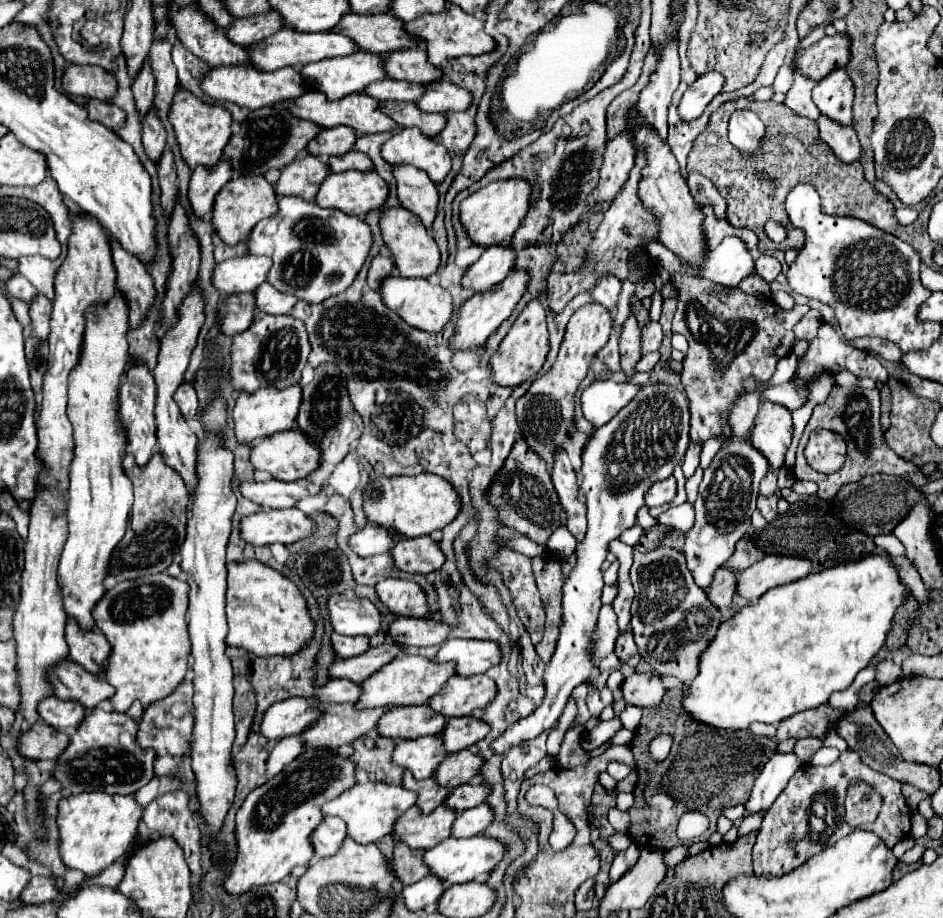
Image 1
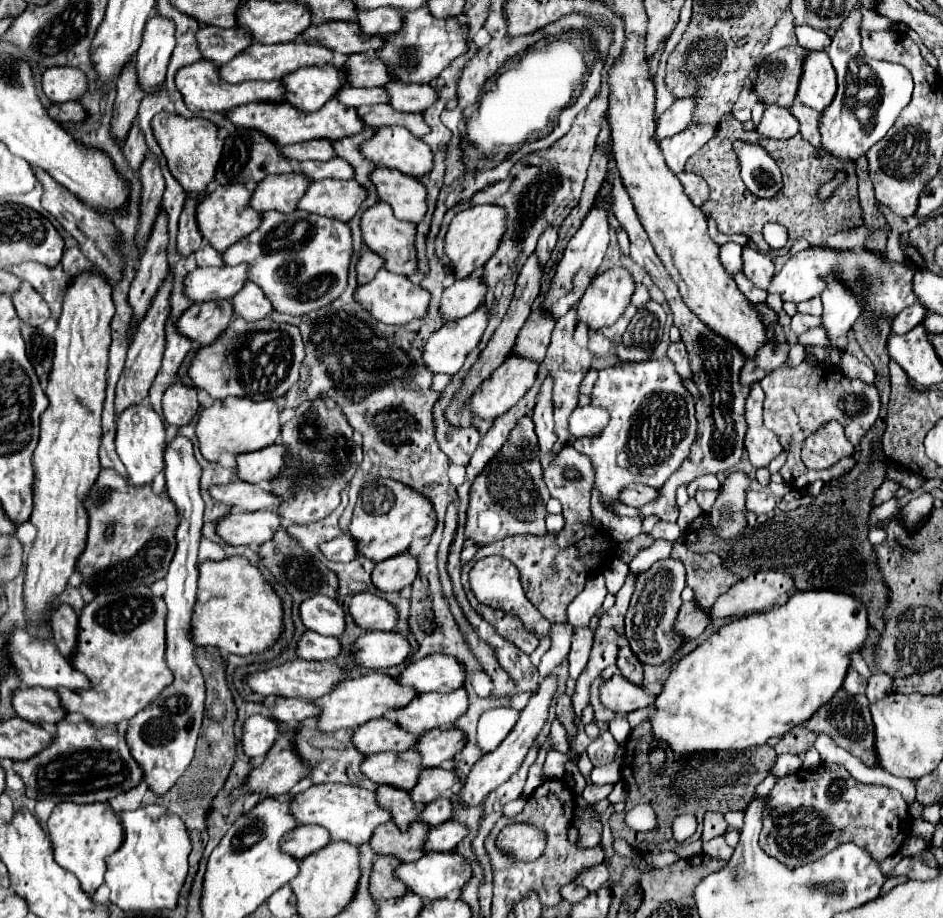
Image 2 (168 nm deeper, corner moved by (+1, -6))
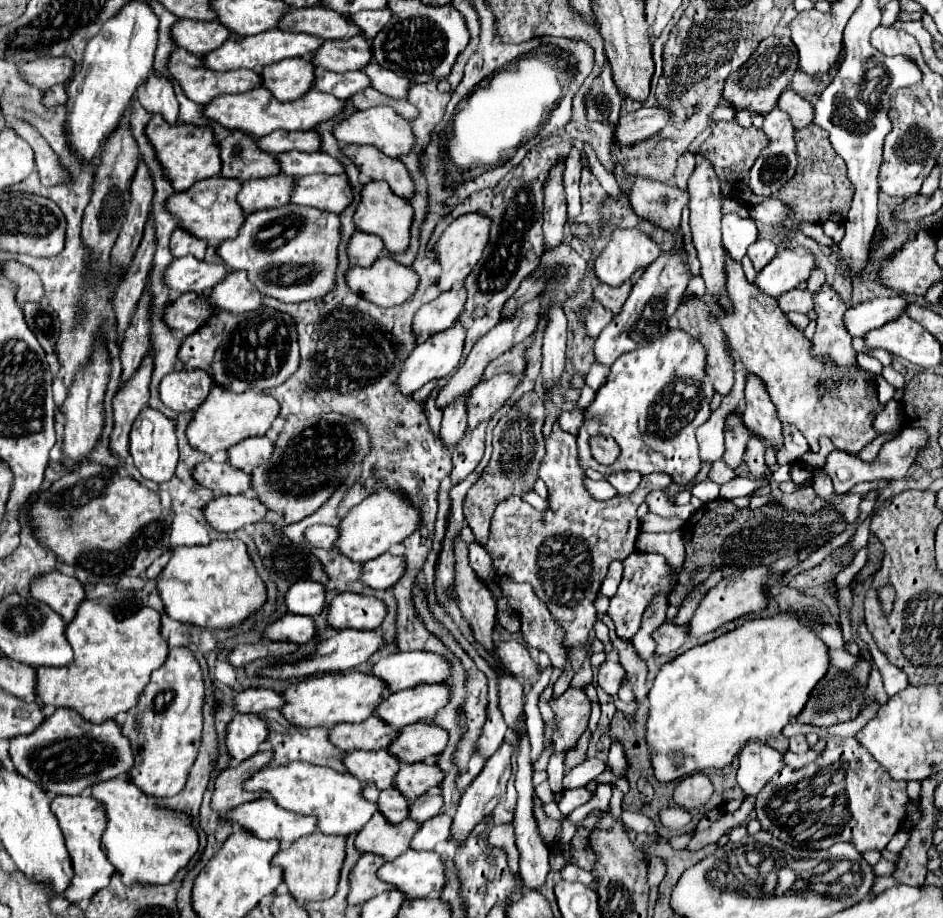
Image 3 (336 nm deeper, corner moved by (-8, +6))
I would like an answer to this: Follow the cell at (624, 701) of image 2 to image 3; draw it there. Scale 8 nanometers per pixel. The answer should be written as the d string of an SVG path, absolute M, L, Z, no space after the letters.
M606 659L606 661L600 665L600 669L598 669L598 685L600 685L608 695L616 697L624 675L626 675L626 671L624 671L624 667L622 667L618 661Z

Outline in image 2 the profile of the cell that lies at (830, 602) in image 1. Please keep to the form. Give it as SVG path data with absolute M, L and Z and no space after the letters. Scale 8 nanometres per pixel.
M823 589L797 591L783 605L729 621L695 651L681 657L665 679L657 701L647 709L629 713L629 725L633 729L649 719L655 739L665 741L677 755L763 745L769 737L783 737L795 725L805 723L825 701L835 697L851 667L851 655L861 651L867 637L867 607L853 595Z

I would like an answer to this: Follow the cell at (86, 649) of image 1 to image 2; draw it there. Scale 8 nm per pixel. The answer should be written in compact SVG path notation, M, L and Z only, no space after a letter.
M59 605L51 613L53 643L65 659L71 659L79 645L79 619L69 605Z

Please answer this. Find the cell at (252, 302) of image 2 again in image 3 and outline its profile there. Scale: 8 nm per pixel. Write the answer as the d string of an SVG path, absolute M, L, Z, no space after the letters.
M232 271L224 281L214 285L208 295L208 301L214 313L228 311L240 315L244 311L260 309L262 293L248 281L246 271Z

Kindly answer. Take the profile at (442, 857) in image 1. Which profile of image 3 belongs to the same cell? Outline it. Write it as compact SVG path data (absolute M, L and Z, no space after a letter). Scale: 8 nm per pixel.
M406 851L378 869L378 879L396 887L408 899L436 899L444 887L444 863L434 851Z

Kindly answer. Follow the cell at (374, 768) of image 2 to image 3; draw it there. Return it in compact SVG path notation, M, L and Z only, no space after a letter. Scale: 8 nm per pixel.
M386 749L382 751L350 751L346 757L342 757L342 765L346 771L358 781L374 783L378 789L392 787L392 779L396 771L400 769L400 761L392 755L388 755Z

